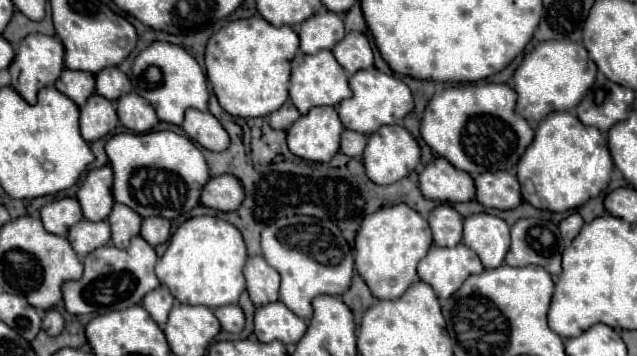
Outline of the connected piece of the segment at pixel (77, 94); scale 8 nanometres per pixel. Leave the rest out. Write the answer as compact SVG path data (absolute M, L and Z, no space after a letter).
M65 68L59 80L55 82L55 88L81 108L87 102L87 98L95 92L95 76Z

